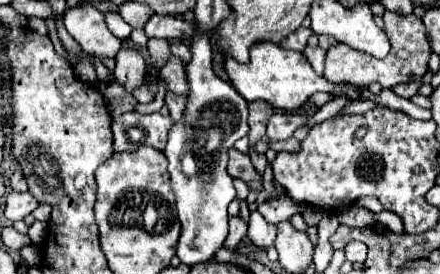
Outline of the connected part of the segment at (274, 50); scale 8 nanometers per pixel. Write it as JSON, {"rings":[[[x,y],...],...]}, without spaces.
{"rings":[[[255,42],[255,44],[251,44],[249,52],[251,52],[251,60],[247,64],[239,64],[233,56],[227,56],[227,54],[223,56],[225,72],[231,80],[231,84],[247,102],[267,100],[277,110],[295,110],[295,108],[303,106],[313,92],[319,92],[319,90],[331,92],[335,96],[347,94],[351,100],[359,98],[355,88],[325,82],[323,76],[313,72],[313,68],[309,66],[307,58],[301,52],[283,50],[279,44],[273,44],[273,42]]]}

